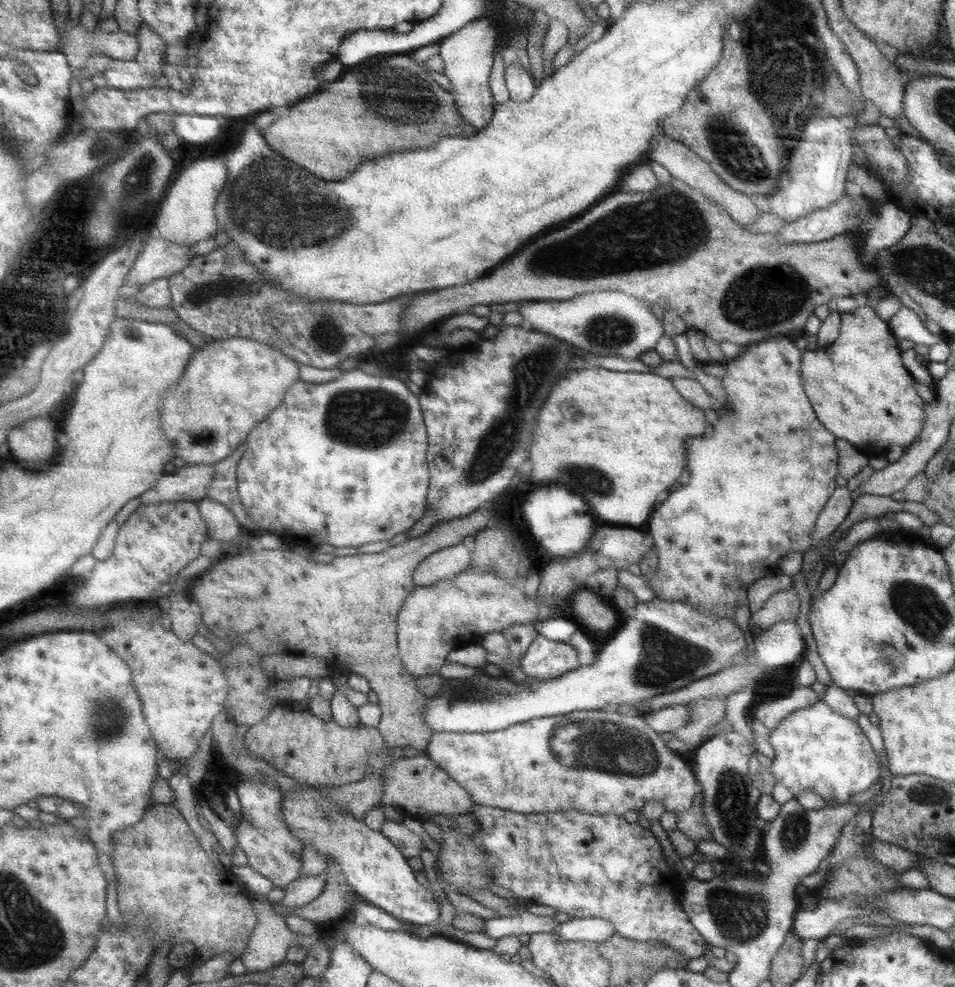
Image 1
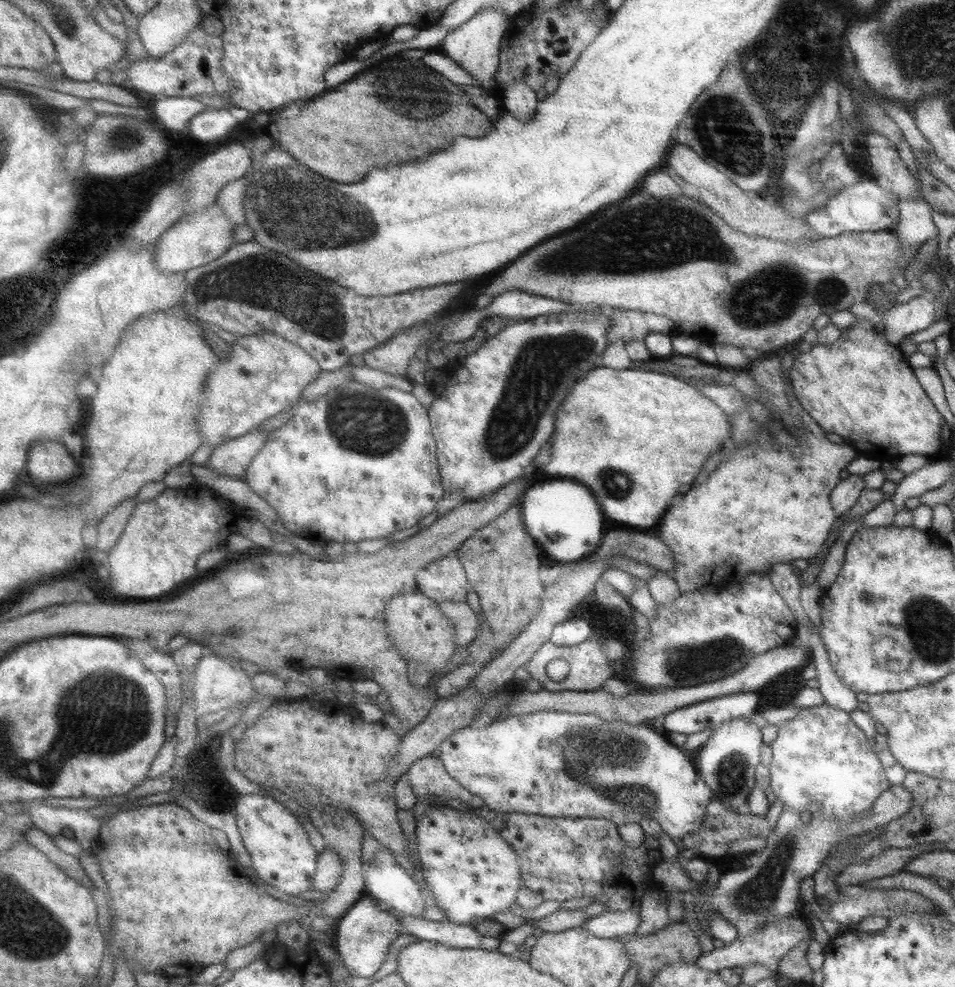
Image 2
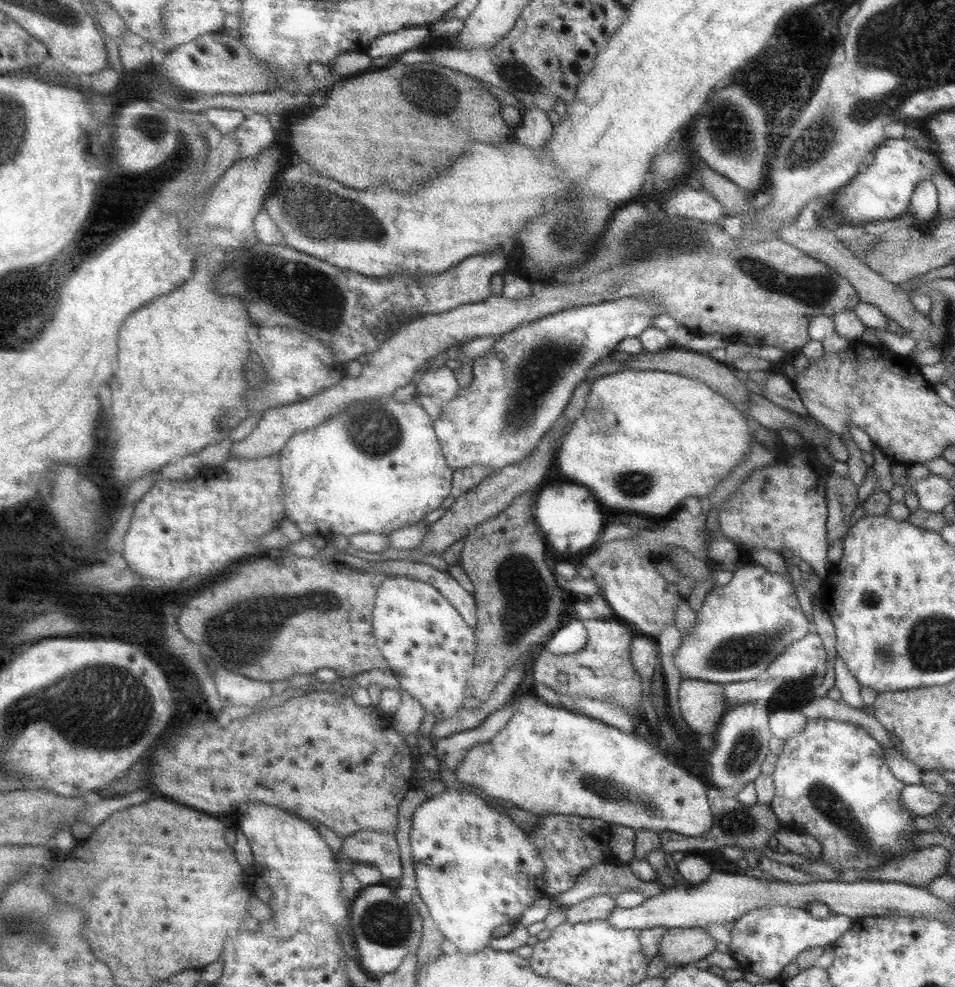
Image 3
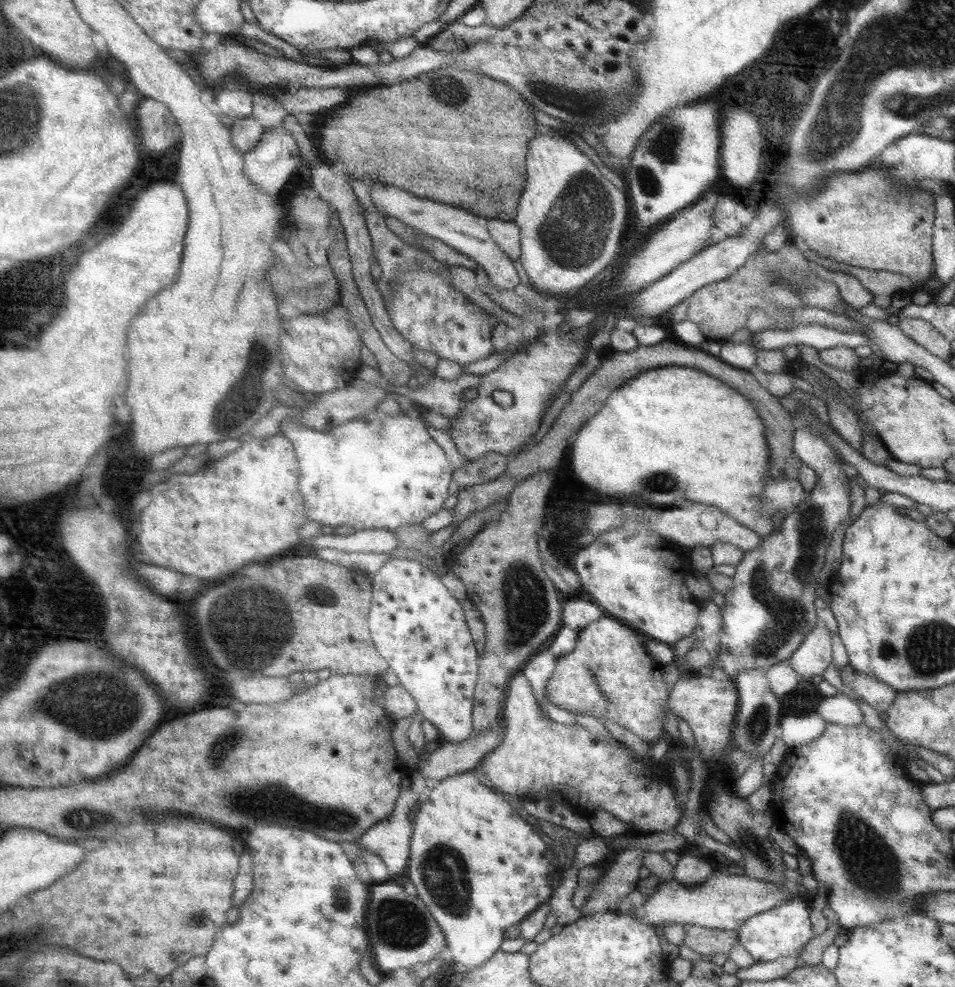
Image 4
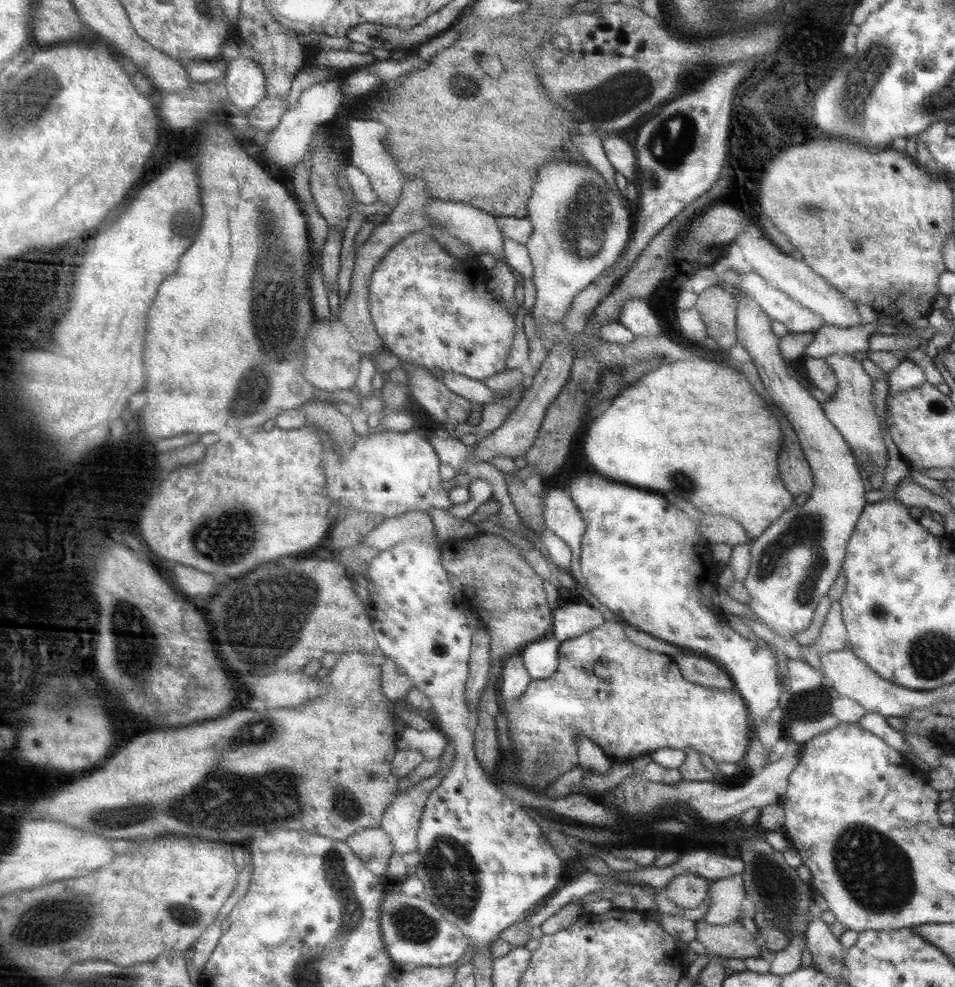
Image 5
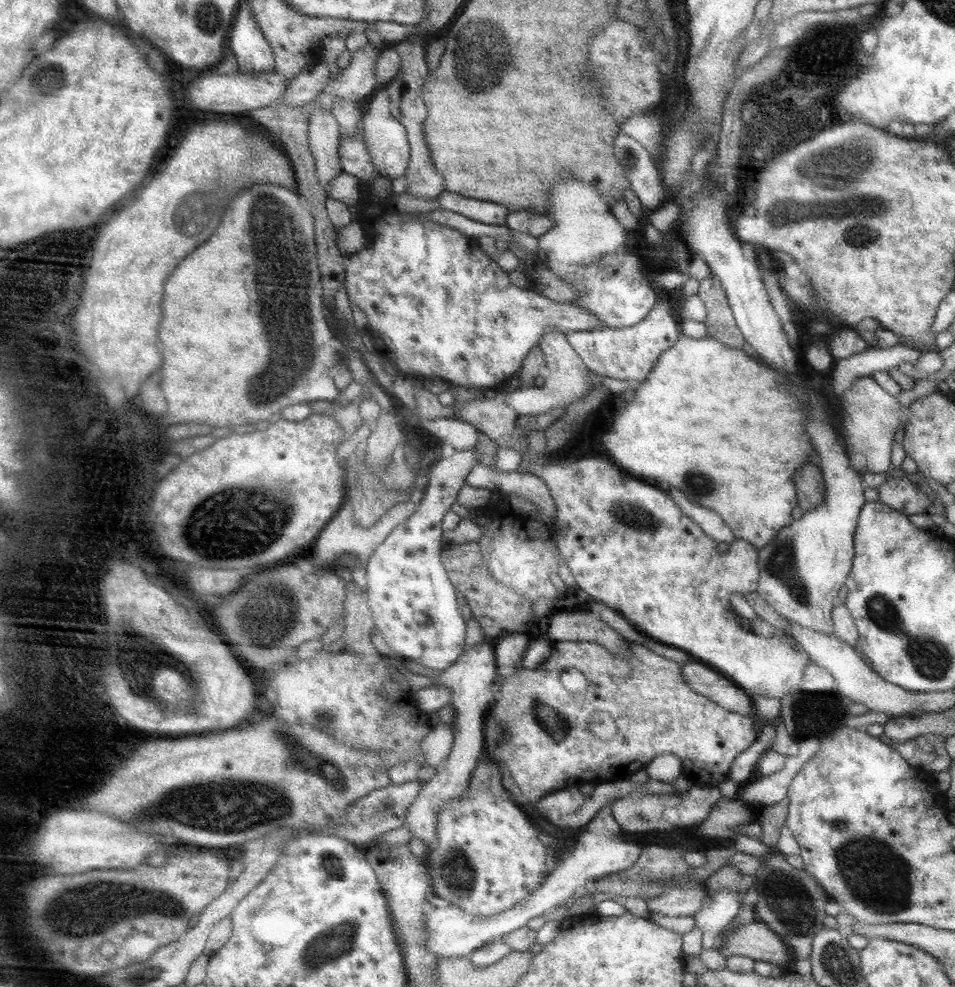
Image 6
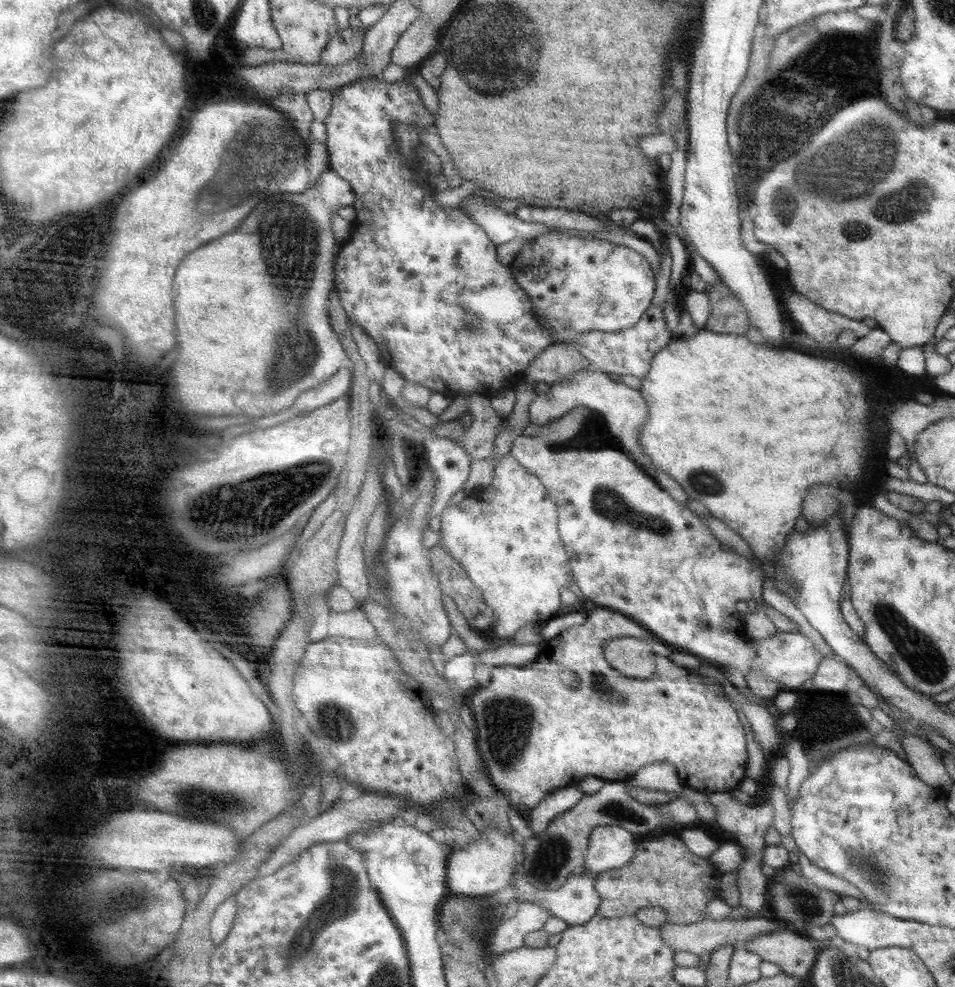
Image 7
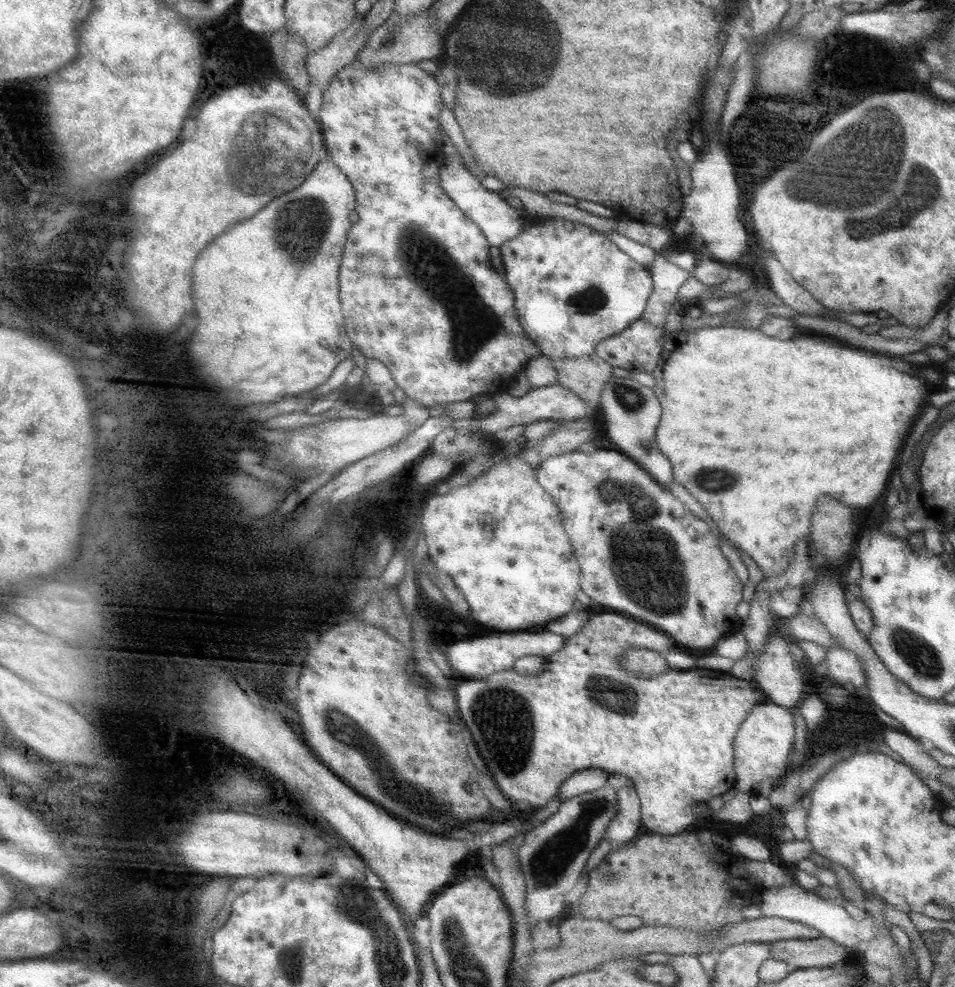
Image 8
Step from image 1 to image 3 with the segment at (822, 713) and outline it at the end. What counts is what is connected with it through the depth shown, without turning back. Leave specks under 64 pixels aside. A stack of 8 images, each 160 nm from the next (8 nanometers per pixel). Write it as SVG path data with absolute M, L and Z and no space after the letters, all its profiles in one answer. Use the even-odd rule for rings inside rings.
M827 718L809 719L800 734L785 740L772 777L775 796L771 808L783 829L814 836L822 847L821 858L836 873L846 869L863 873L878 871L889 862L884 858L887 850L890 861L917 850L908 843L919 832L912 826L918 817L906 812L900 804L900 794L906 784L890 770L881 744L861 726Z

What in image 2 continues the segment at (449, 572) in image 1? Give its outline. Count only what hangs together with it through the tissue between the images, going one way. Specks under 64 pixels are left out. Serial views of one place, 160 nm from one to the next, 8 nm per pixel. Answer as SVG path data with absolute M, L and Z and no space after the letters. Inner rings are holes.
M456 553L436 560L417 572L417 590L438 600L467 600L472 588Z

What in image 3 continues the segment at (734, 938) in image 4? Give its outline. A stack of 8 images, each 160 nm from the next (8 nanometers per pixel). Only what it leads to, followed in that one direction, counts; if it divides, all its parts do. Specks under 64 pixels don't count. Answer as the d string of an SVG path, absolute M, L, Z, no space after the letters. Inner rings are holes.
M676 927L668 929L659 945L659 953L665 959L668 968L670 964L688 965L706 958L716 950L718 941L704 927Z

